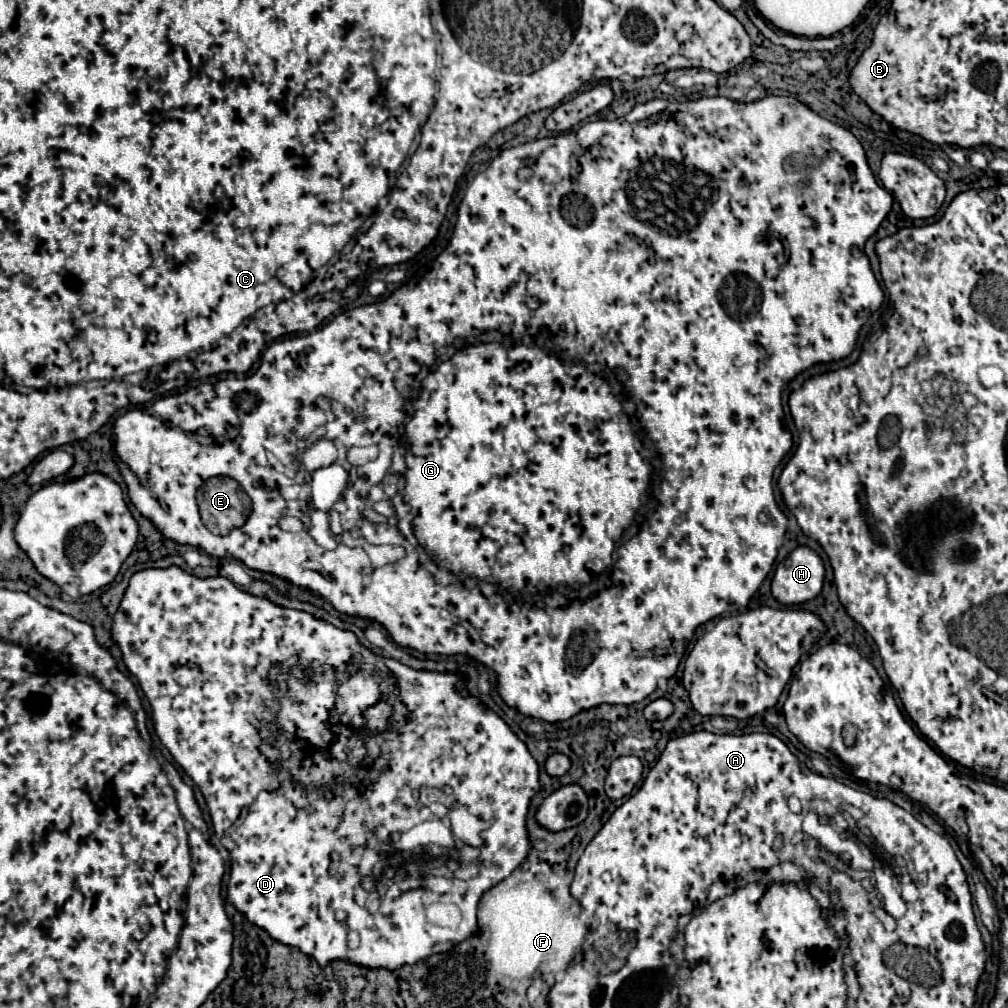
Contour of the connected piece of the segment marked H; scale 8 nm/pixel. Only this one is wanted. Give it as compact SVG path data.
M797 547L783 563L777 565L771 581L771 593L785 605L799 605L821 593L823 579L823 559L809 547Z

